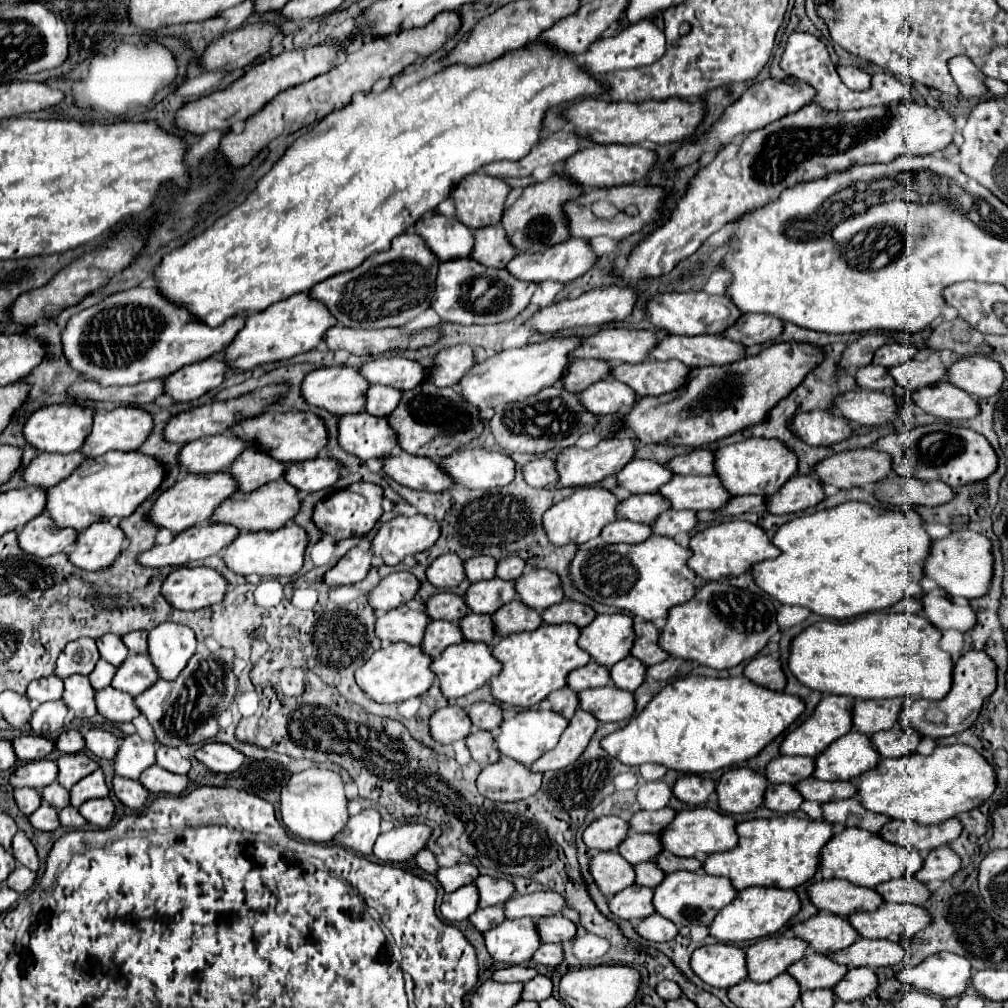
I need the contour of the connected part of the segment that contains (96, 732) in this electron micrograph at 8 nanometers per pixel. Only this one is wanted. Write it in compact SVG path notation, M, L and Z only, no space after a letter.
M92 728L84 734L84 740L86 740L86 748L96 754L98 758L108 758L112 760L114 754L118 752L118 736L114 736L112 732L108 730L102 730L102 728Z

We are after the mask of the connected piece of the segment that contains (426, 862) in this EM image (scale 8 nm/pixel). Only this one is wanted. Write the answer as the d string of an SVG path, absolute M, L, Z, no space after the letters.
M424 848L424 850L420 850L418 854L416 854L416 864L422 868L422 870L426 870L426 872L436 872L438 870L438 862L436 862L436 856L432 854L432 850L428 850L428 848Z

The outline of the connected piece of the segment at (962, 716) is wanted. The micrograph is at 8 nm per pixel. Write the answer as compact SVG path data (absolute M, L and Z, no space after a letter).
M966 652L962 654L956 664L954 664L954 672L952 672L954 680L952 680L952 690L946 694L946 698L942 700L914 700L902 714L900 722L906 728L914 728L918 730L922 736L928 738L944 738L944 736L952 736L958 734L966 728L970 728L980 710L984 700L996 690L996 662L986 654L986 652Z

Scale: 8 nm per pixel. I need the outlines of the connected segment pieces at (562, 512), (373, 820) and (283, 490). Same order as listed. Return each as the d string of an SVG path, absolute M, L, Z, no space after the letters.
M582 486L578 488L572 496L560 500L558 504L554 504L550 510L544 512L544 530L548 534L548 540L556 546L564 546L564 544L584 544L592 538L596 538L602 528L614 520L618 520L618 498L602 488L602 486Z
M374 808L362 810L352 816L346 828L334 838L336 844L352 848L360 854L372 854L372 846L380 834L380 814Z
M276 480L276 482L268 482L264 486L260 486L254 492L238 492L232 494L228 500L224 500L218 510L214 512L212 520L214 522L224 522L224 524L232 524L238 530L278 530L282 528L288 520L294 518L294 514L298 514L298 506L302 504L302 498L298 494L298 490L294 490L294 486L290 486L286 480Z

